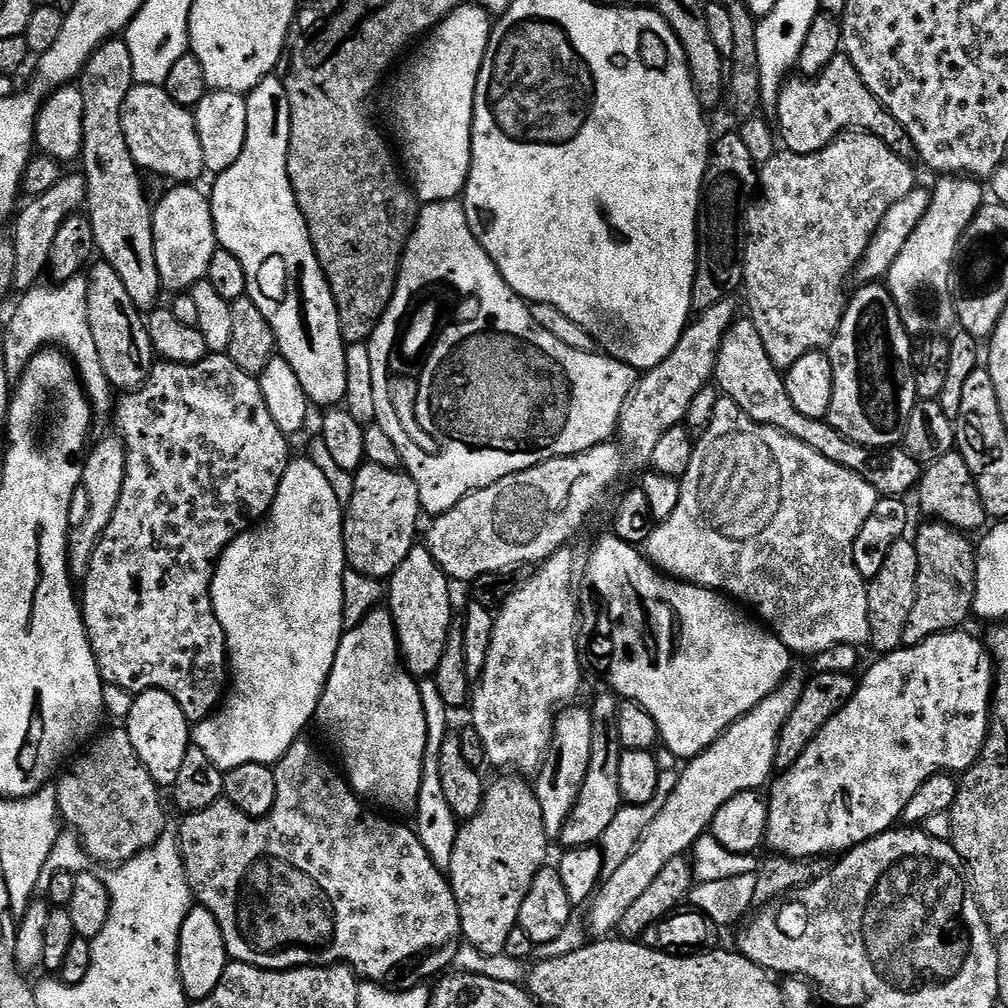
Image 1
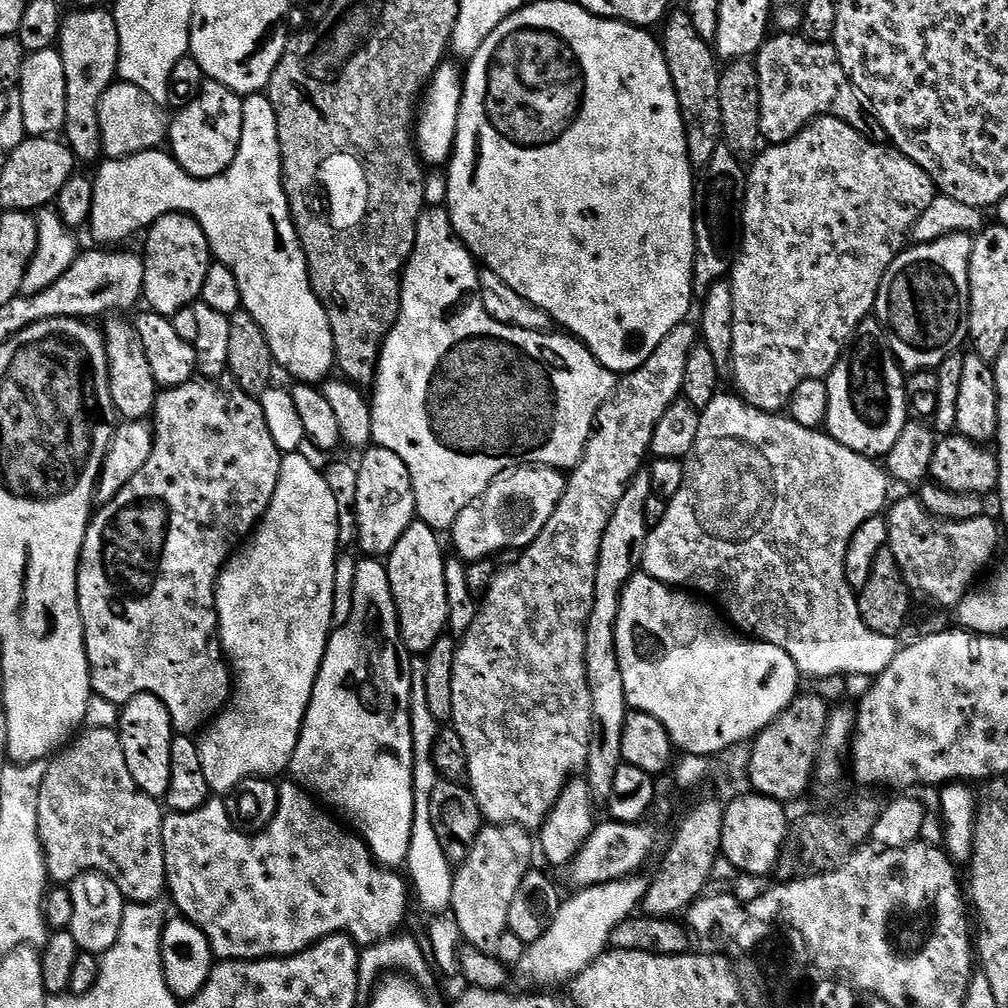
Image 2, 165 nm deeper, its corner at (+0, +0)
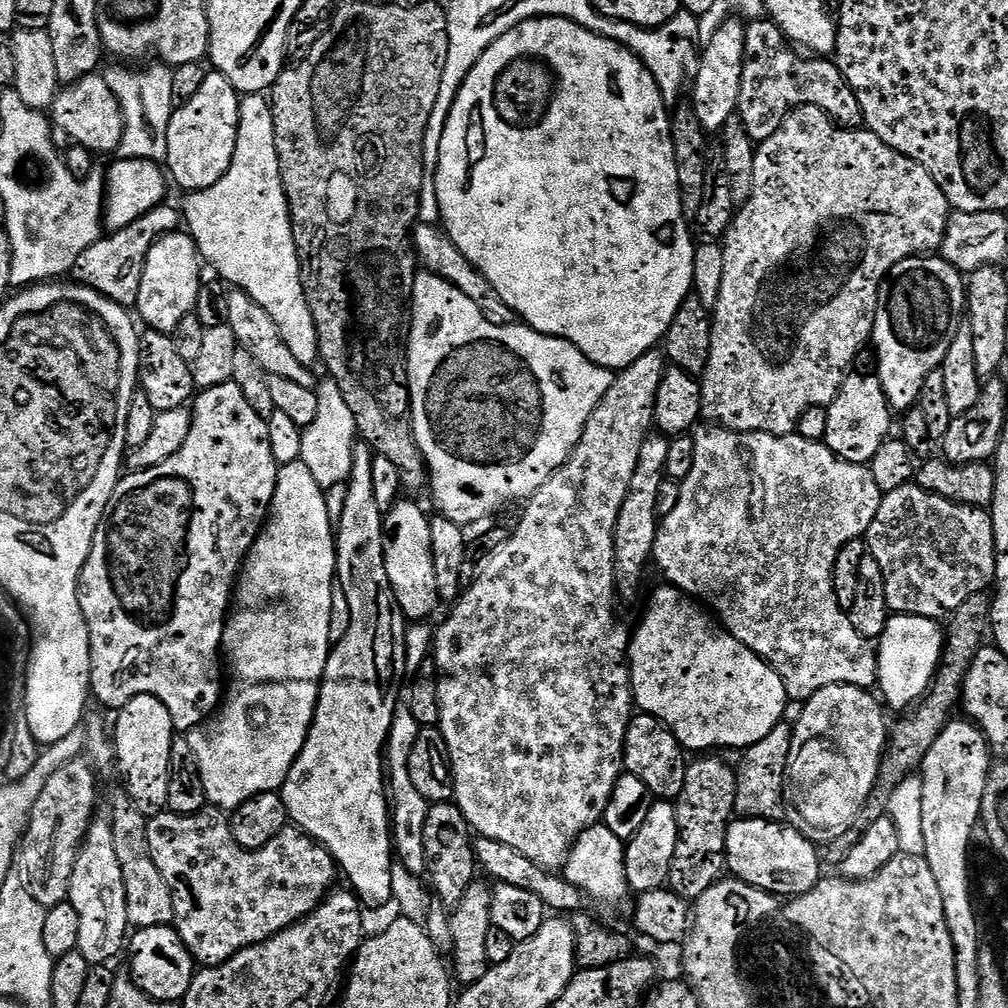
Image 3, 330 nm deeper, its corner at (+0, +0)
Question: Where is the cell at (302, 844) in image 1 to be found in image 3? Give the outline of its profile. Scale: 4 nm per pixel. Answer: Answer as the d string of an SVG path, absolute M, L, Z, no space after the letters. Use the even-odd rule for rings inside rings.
M206 806L201 812L195 812L193 816L180 816L177 812L167 810L159 812L148 821L148 845L150 846L150 858L154 858L154 866L158 866L158 874L166 878L166 886L170 886L170 894L174 902L174 914L176 915L174 927L182 942L188 947L188 952L197 965L205 968L217 968L224 964L231 956L237 956L242 950L246 950L255 944L266 942L272 936L277 936L282 930L286 930L291 924L297 924L324 903L324 897L333 891L338 869L335 860L318 841L312 840L305 832L301 832L295 826L287 826L270 842L266 842L260 849L248 851L235 841L232 836L229 817L221 809L215 806Z

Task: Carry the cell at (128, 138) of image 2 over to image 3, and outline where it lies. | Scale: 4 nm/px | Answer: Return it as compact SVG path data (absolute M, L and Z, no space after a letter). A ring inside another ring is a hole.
M103 75L84 76L74 83L61 87L50 109L50 120L57 129L69 136L72 144L80 144L93 154L119 149L124 133L124 115L116 103L114 90L106 86Z

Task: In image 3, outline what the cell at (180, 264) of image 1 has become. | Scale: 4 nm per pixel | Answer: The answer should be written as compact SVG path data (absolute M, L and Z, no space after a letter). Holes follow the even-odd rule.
M182 230L170 232L150 248L134 308L140 311L139 319L144 319L151 331L171 334L182 318L194 312L202 285L200 268L202 264L196 240L191 233Z

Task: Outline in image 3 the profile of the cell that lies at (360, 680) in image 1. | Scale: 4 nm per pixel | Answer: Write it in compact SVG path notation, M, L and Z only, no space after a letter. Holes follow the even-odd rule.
M357 443L352 475L346 481L346 504L341 525L334 529L336 537L336 575L338 586L350 602L350 630L335 641L328 653L328 665L320 681L316 712L308 727L308 737L286 778L279 796L284 800L288 819L301 832L316 840L335 860L337 869L349 880L351 891L361 905L384 908L393 903L391 870L394 863L393 821L386 787L386 745L394 722L395 704L405 683L407 650L405 648L406 617L394 598L384 561L384 518L374 498L372 460L374 453L367 444Z

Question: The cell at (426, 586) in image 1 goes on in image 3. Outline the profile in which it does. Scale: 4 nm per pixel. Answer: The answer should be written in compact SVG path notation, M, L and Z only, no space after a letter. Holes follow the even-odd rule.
M401 499L387 510L384 518L384 561L394 598L401 612L412 622L424 622L441 603L434 582L434 558L430 546L430 516L416 504Z

